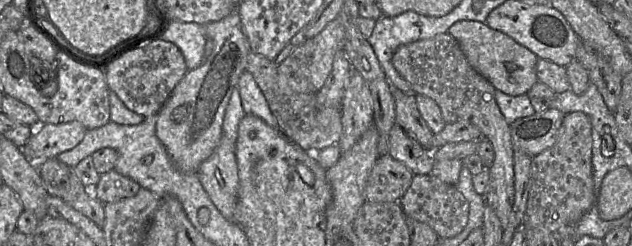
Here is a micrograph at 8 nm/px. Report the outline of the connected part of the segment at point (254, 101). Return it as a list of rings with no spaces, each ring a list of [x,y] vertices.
[[[245,71],[240,76],[237,88],[245,113],[261,118],[269,126],[281,132],[262,90],[251,73]]]

